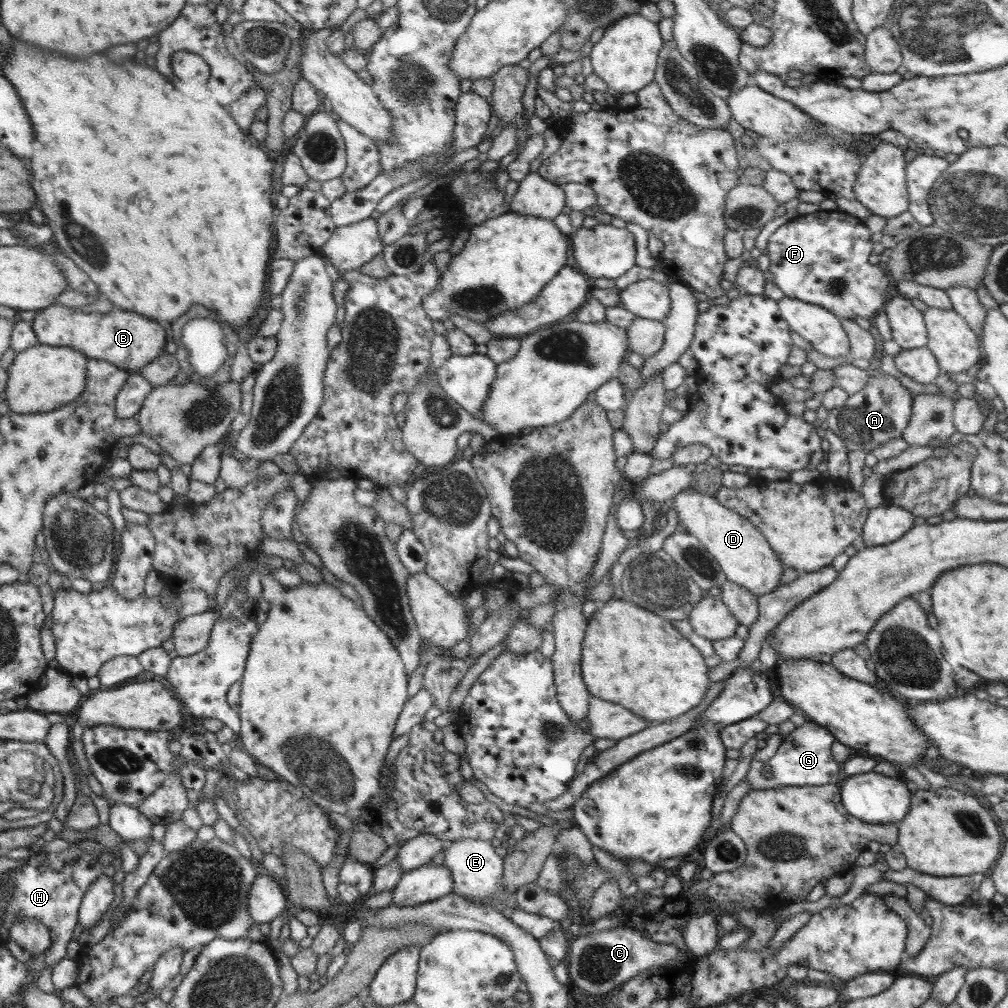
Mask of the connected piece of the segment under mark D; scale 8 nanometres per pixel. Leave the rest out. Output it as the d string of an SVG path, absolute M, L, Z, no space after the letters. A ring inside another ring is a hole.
M680 492L671 499L671 508L678 514L679 525L695 536L704 548L718 561L727 581L746 588L751 594L762 596L779 588L785 567L766 537L744 516L720 504L712 496L700 492Z

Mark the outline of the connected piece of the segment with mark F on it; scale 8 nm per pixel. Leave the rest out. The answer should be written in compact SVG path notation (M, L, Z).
M818 210L812 212L812 214L798 215L796 218L791 219L786 224L781 225L768 239L768 246L766 246L765 253L770 259L769 270L774 275L773 283L784 292L784 296L788 298L795 298L796 300L802 300L808 304L816 304L822 308L828 309L832 314L835 314L837 318L844 318L846 320L856 320L856 318L864 318L864 320L872 320L875 315L882 310L883 306L888 300L888 288L890 288L890 280L888 275L884 271L884 264L871 264L869 257L873 253L873 241L872 230L866 227L865 223L855 216L850 216L848 212L832 210Z

